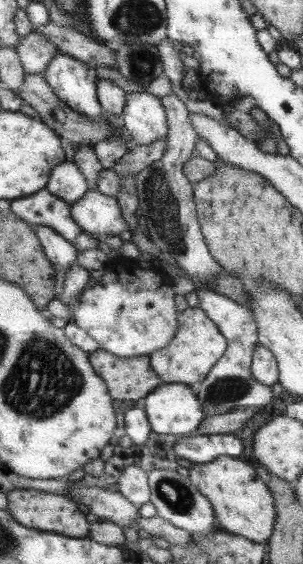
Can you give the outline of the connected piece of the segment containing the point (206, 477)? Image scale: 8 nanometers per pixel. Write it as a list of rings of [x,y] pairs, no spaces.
[[[222,455],[211,463],[193,464],[189,476],[193,485],[212,501],[219,528],[257,543],[270,541],[278,516],[276,499],[270,487],[257,475],[255,467],[241,461],[241,457]]]

